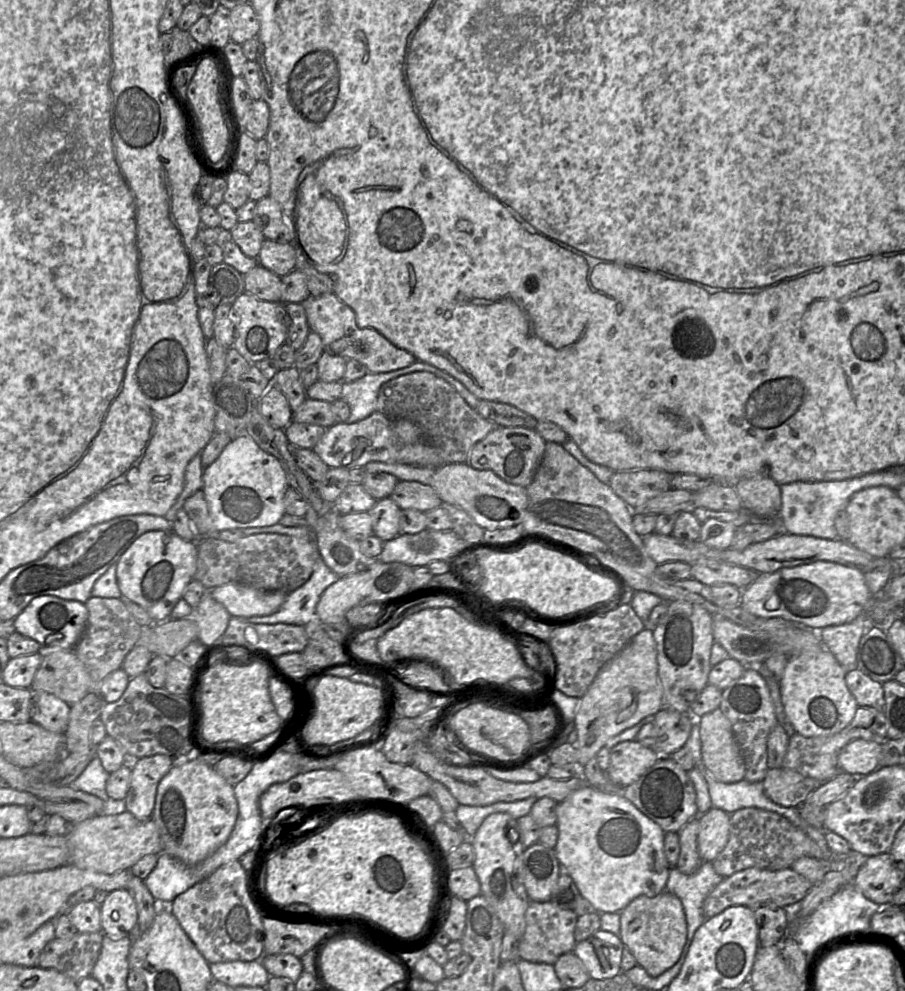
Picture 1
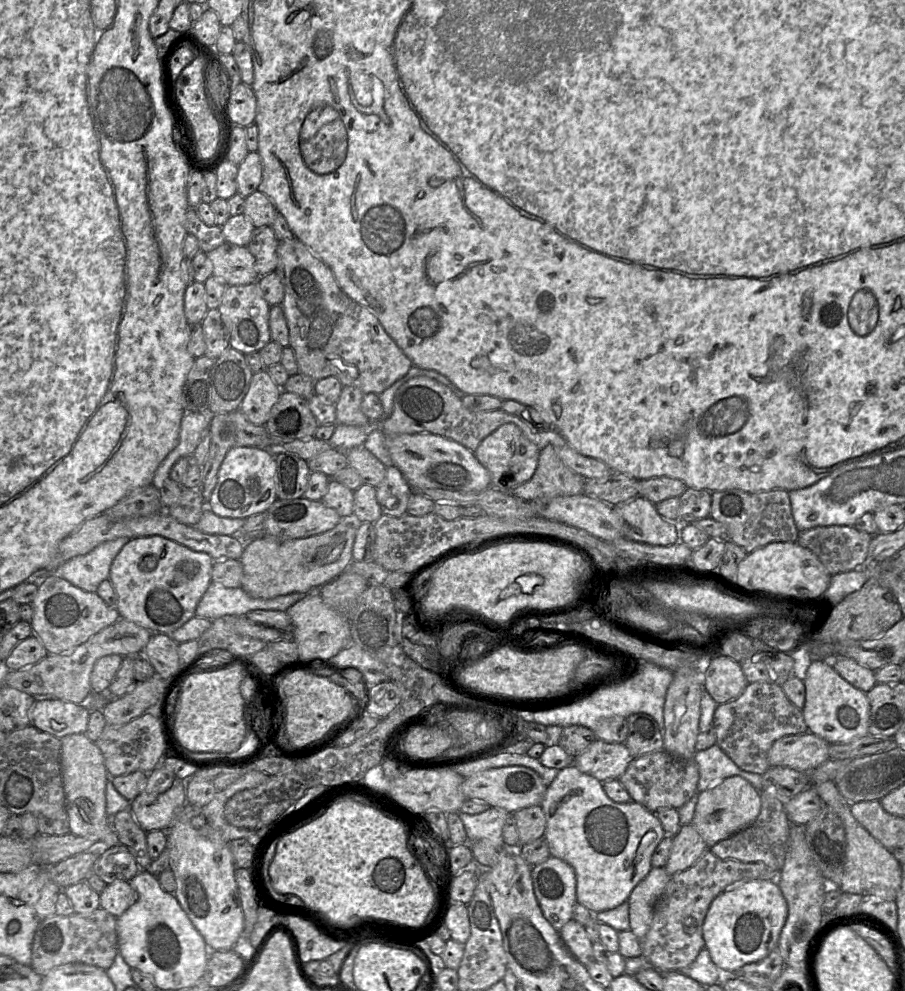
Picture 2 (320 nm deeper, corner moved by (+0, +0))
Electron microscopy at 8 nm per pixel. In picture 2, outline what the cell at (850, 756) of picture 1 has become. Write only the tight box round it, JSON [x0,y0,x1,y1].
[768,732,829,773]

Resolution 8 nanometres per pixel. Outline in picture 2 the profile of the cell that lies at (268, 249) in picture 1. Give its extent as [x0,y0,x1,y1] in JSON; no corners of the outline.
[247,226,278,276]

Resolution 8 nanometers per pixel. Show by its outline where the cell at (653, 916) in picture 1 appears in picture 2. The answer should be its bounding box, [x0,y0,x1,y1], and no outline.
[629,867,670,940]

